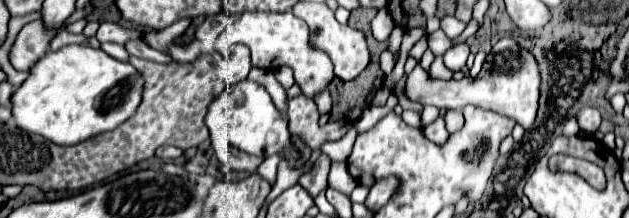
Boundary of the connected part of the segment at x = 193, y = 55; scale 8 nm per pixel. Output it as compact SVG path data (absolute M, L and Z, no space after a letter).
M193 40L189 46L173 44L169 48L169 56L173 56L173 60L177 60L177 62L193 62L201 56L201 42Z

